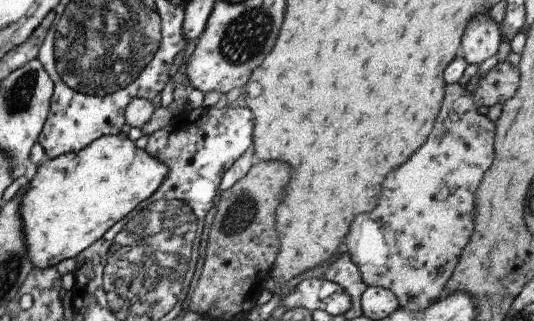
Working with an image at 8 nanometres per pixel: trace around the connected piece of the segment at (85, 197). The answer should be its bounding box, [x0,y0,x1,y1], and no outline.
[18,132,168,270]

